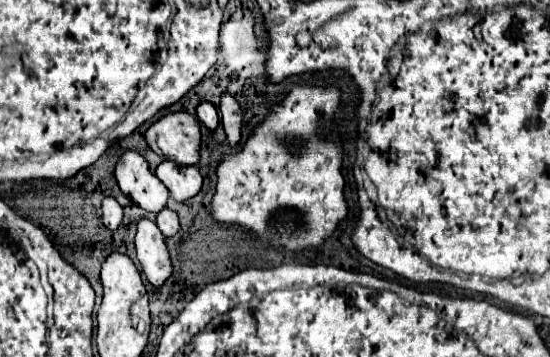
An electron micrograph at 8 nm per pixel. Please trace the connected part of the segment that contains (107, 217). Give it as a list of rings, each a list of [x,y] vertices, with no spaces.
[[[104,197],[104,201],[102,201],[102,221],[108,229],[116,229],[122,223],[122,207],[114,197]]]

